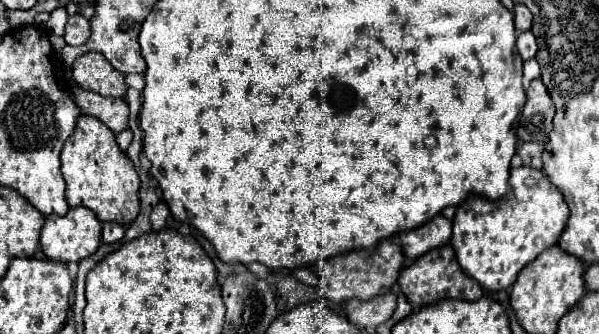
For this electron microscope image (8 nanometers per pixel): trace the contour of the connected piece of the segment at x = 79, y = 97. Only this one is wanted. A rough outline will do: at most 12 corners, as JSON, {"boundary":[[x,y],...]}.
{"boundary":[[79,86],[71,98],[83,114],[99,118],[115,134],[127,126],[123,98],[107,98]]}

